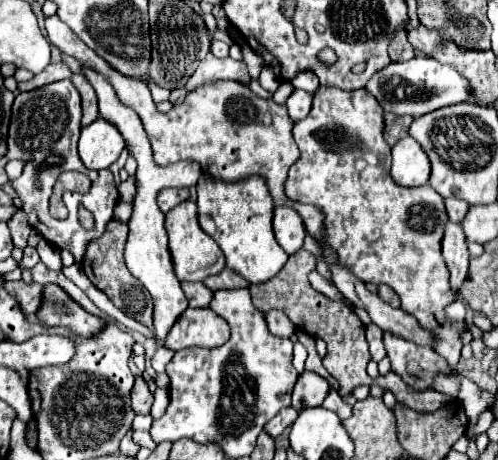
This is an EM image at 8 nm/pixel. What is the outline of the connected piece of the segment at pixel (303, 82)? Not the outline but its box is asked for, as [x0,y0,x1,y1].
[291,73,319,93]

